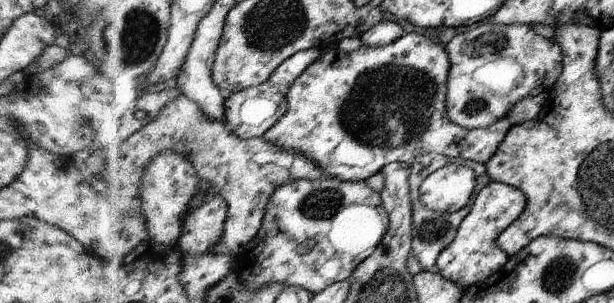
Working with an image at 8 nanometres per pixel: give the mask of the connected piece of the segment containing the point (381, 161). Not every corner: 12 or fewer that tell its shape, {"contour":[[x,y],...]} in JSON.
{"contour":[[421,33],[324,53],[265,138],[365,182],[437,153],[486,163],[515,126],[451,122]]}

